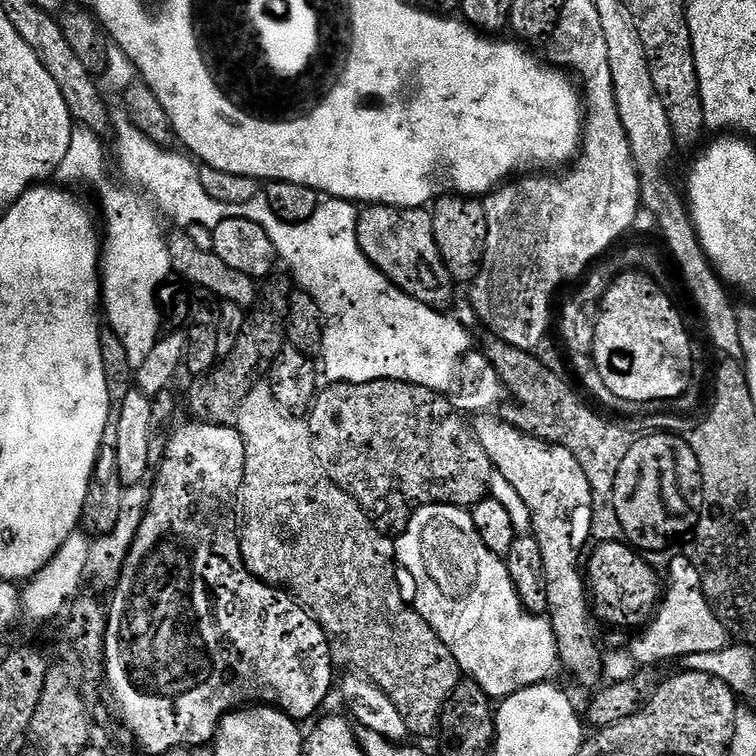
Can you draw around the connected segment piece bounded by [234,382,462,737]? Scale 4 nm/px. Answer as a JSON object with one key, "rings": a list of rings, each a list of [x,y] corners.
{"rings":[[[261,382],[250,390],[246,396],[246,402],[240,407],[240,413],[236,419],[235,428],[242,434],[244,445],[246,446],[246,470],[244,471],[244,481],[240,487],[238,497],[238,508],[242,513],[242,535],[240,537],[240,549],[244,565],[252,575],[258,577],[266,584],[271,584],[280,590],[287,590],[295,599],[299,600],[318,621],[329,637],[330,647],[333,657],[345,660],[348,664],[353,664],[353,669],[359,670],[372,683],[377,684],[380,689],[398,706],[402,718],[406,722],[409,733],[415,736],[428,736],[437,731],[440,727],[440,716],[444,713],[444,707],[448,705],[450,694],[461,682],[462,673],[454,654],[438,638],[438,634],[430,625],[420,617],[411,603],[404,601],[404,596],[400,593],[400,584],[396,581],[396,572],[398,573],[398,561],[396,559],[396,545],[391,535],[385,534],[374,523],[373,517],[364,511],[364,508],[348,492],[343,492],[335,482],[333,482],[324,472],[320,464],[320,457],[316,454],[316,447],[312,441],[312,431],[308,425],[307,419],[303,415],[297,414],[291,408],[283,408],[274,398],[274,390],[271,383]]]}

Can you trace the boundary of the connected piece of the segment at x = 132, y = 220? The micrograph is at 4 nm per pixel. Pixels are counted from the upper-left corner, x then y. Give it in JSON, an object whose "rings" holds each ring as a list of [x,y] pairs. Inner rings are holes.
{"rings":[[[125,122],[120,124],[116,128],[116,156],[120,159],[120,172],[137,188],[140,192],[135,192],[132,188],[115,188],[112,185],[112,180],[108,177],[108,164],[104,161],[104,152],[100,149],[100,144],[96,141],[97,133],[93,129],[86,128],[83,126],[77,127],[73,131],[72,137],[70,138],[70,150],[66,150],[66,158],[62,161],[58,169],[59,179],[64,179],[63,183],[68,186],[76,186],[72,184],[89,184],[90,187],[96,188],[96,192],[100,195],[100,204],[104,207],[104,224],[102,220],[102,312],[106,317],[106,324],[111,331],[118,334],[118,338],[122,338],[122,346],[126,346],[126,358],[130,362],[130,366],[135,370],[138,366],[142,366],[142,362],[146,362],[146,357],[150,355],[150,350],[154,350],[156,341],[161,339],[162,331],[162,308],[158,303],[158,293],[161,291],[160,283],[163,282],[167,276],[173,275],[172,270],[172,255],[168,249],[167,239],[162,235],[160,237],[160,220],[156,217],[156,208],[148,200],[153,200],[170,219],[176,223],[181,229],[187,230],[192,227],[193,224],[201,224],[204,228],[210,228],[215,230],[218,225],[223,222],[226,218],[246,218],[250,222],[258,222],[262,226],[262,230],[266,230],[266,234],[270,234],[270,242],[274,242],[276,247],[276,255],[281,261],[284,260],[288,263],[288,268],[293,272],[291,275],[294,277],[295,283],[299,285],[303,291],[308,292],[318,302],[318,306],[322,310],[324,319],[326,321],[326,327],[324,330],[324,351],[322,353],[322,372],[329,377],[329,381],[338,384],[361,384],[362,382],[374,382],[375,380],[405,380],[411,384],[417,384],[418,386],[426,386],[432,388],[436,392],[447,393],[457,383],[458,380],[458,369],[461,367],[462,361],[465,356],[471,351],[473,347],[472,340],[469,332],[459,324],[452,316],[444,316],[443,311],[426,306],[422,302],[418,302],[413,296],[407,296],[402,289],[397,288],[392,281],[387,280],[380,271],[373,266],[363,250],[360,249],[360,243],[356,237],[356,219],[358,217],[358,208],[355,203],[351,200],[337,200],[335,198],[325,199],[318,206],[318,210],[314,210],[314,214],[306,222],[301,224],[288,224],[282,218],[278,218],[274,214],[274,210],[268,204],[267,199],[257,198],[246,202],[245,204],[227,204],[226,202],[214,202],[214,198],[210,198],[210,194],[206,194],[205,187],[202,186],[202,178],[200,177],[201,165],[197,163],[191,155],[185,154],[183,151],[172,152],[171,147],[161,146],[155,144],[146,134],[142,134],[142,130],[138,130],[135,125],[131,122]]]}

